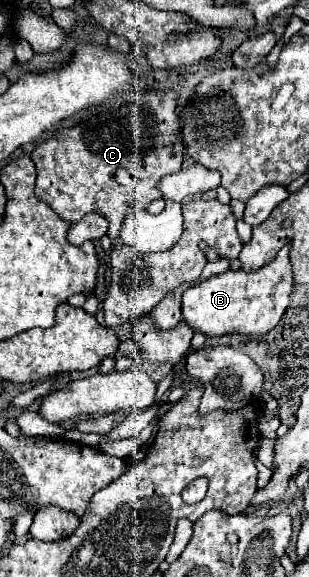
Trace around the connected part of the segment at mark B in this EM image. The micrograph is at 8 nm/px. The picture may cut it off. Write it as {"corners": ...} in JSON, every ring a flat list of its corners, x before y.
{"corners":[[291,246,281,248,279,254,277,254,277,258,275,258,273,262,269,262,267,266,259,268,257,272,227,270,227,272,223,272,223,274,217,274,217,276,207,278,207,280,203,280,203,282,199,282,199,284,195,284,195,286,189,286,189,288,183,292,183,320,185,320,191,328,195,328,195,330,199,330,199,332,203,332,203,334,207,334,207,336,223,336,223,334,247,334,247,336,259,336,259,334,267,334,269,330,273,330,273,328,277,326,277,322,281,320,281,316,285,314,285,310,289,308,289,302,291,302,291,292,293,292,293,270,291,270,291,260,289,260,289,250,291,250]]}

